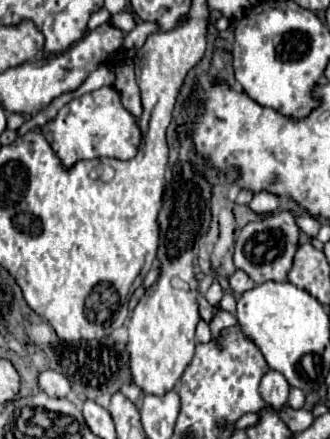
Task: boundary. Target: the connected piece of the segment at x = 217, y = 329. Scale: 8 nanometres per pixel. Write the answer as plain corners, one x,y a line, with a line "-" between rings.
218,310
218,314
216,314
214,320
210,322
212,340
214,340
214,342
220,342
220,338
222,338
222,330
226,330
226,328
230,328
230,326
236,326
236,316

